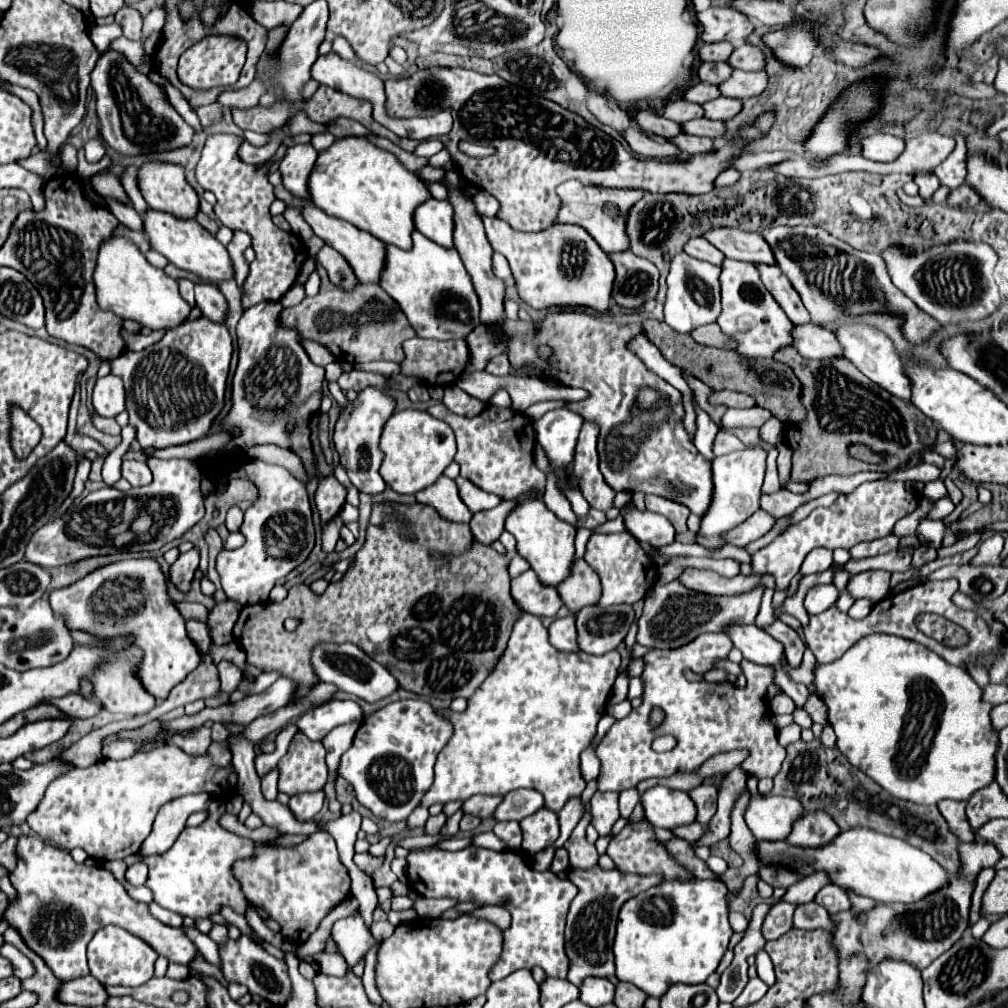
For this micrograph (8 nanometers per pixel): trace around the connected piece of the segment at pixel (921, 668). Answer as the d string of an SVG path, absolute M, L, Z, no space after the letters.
M865 636L865 640L859 640L853 648L849 648L849 652L845 652L845 656L841 660L835 660L833 664L817 664L813 684L817 688L815 694L829 708L829 724L835 730L837 748L843 752L843 756L849 758L851 764L865 770L865 774L869 774L889 794L903 798L903 800L911 800L915 804L931 806L931 804L937 804L945 798L969 800L977 790L981 790L993 782L993 778L995 778L995 750L999 744L997 732L991 724L991 708L993 706L989 702L983 702L983 688L979 688L977 682L963 668L945 664L945 660L941 660L941 656L937 656L929 648L925 648L917 642L911 642L911 640L901 640L899 636Z

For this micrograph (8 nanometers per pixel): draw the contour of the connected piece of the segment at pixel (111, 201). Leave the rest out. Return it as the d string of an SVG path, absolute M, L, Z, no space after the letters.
M105 198L105 204L121 224L125 224L131 230L143 230L143 220L141 220L141 216L135 212L135 208L131 204L123 204L123 202L115 200L115 198Z

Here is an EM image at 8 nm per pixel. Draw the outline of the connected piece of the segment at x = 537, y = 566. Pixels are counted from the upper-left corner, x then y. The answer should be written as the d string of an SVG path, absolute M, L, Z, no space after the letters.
M519 500L519 504L505 518L505 530L515 536L517 552L531 564L545 586L555 586L565 580L575 556L573 540L577 530L573 524L559 520L541 500Z

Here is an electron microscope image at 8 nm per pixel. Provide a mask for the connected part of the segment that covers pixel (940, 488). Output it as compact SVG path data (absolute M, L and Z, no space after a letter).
M935 480L935 482L929 482L929 484L925 484L925 488L923 488L923 496L927 498L927 500L933 500L933 502L937 502L937 500L941 500L943 496L947 496L949 492L947 492L947 488L943 486L943 482L941 480Z

